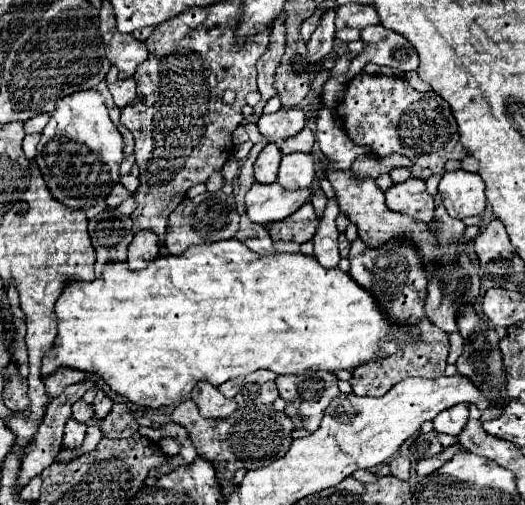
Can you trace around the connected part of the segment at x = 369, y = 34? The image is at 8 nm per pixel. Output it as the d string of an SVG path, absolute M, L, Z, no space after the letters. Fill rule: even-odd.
M372 25L360 31L360 39L364 41L364 51L351 61L346 72L348 80L360 74L366 63L386 65L400 71L418 69L418 51L400 33L382 25Z

